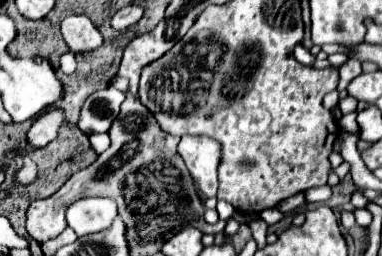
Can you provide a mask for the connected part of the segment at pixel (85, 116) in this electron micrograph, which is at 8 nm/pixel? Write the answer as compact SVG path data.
M109 85L103 91L91 93L81 107L79 129L85 135L107 133L111 123L119 115L119 107L121 107L123 99L125 99L125 93L117 91L113 85Z

